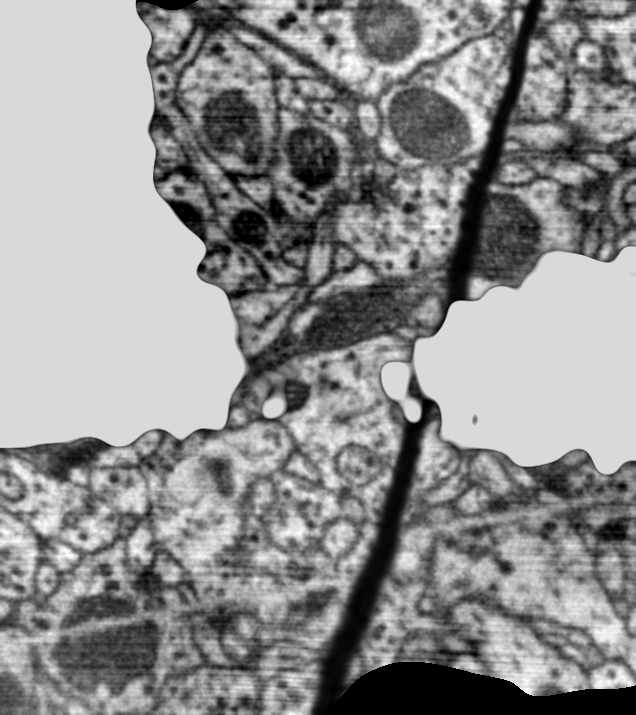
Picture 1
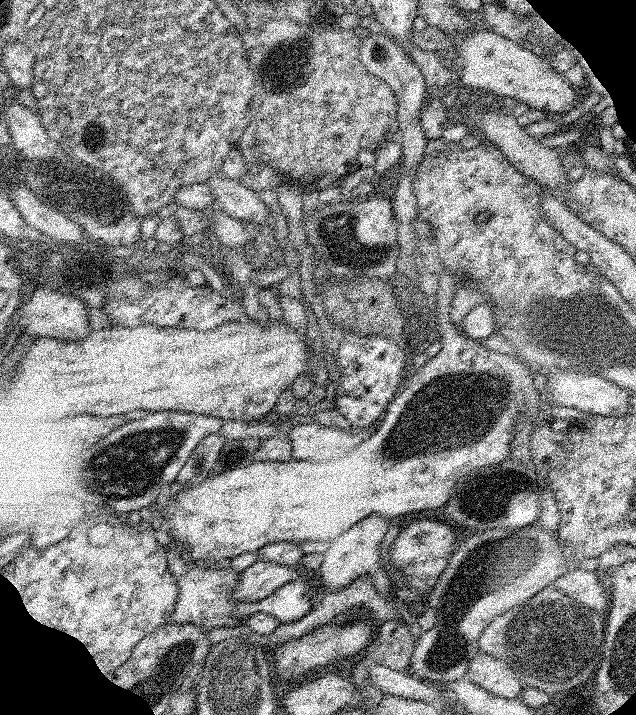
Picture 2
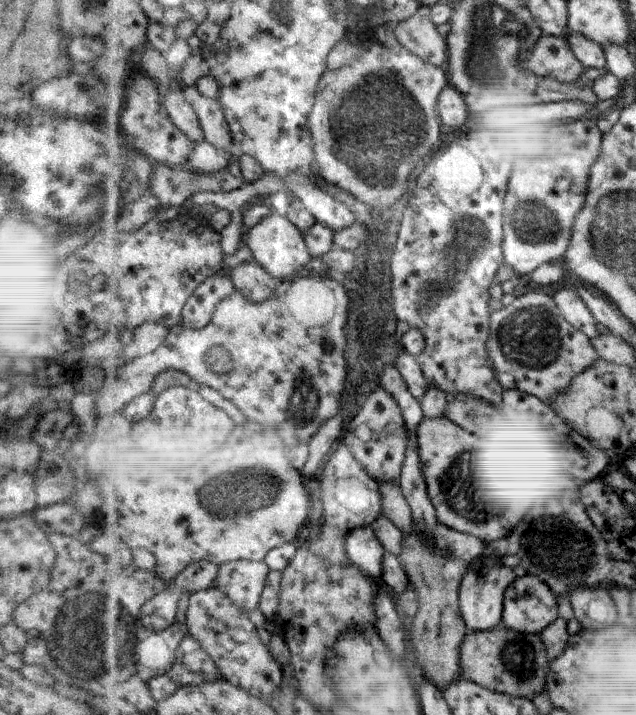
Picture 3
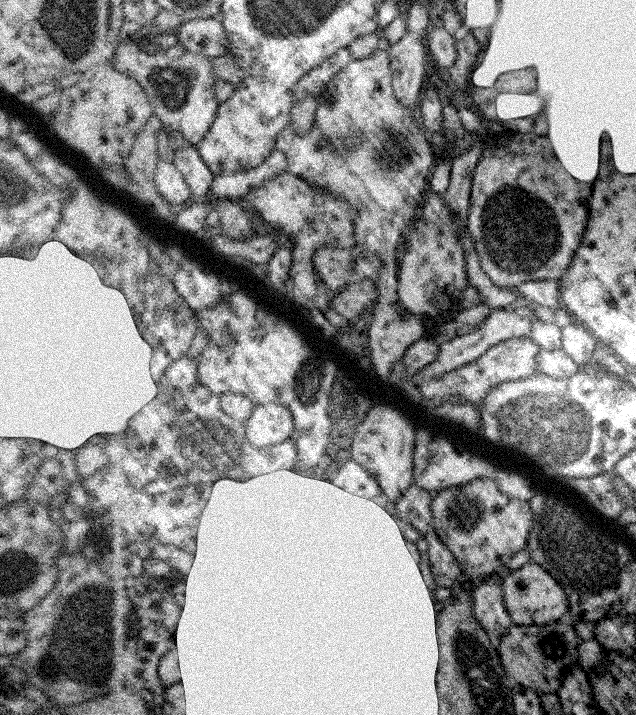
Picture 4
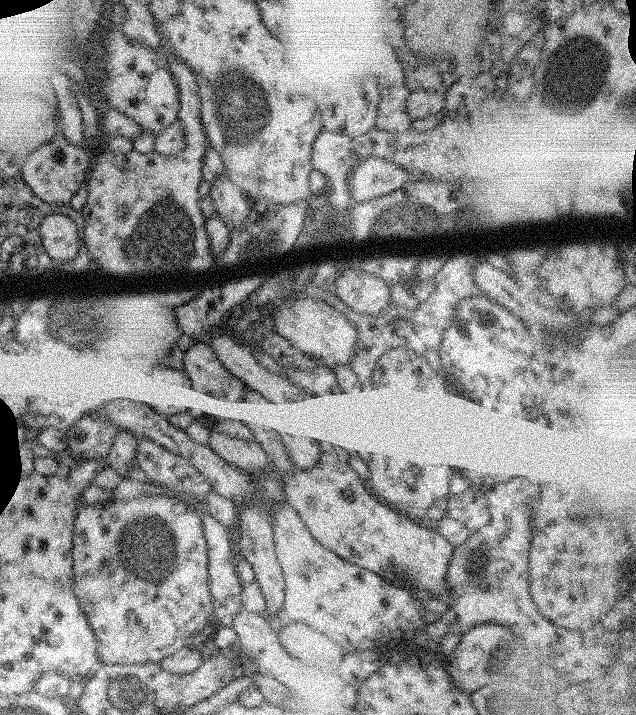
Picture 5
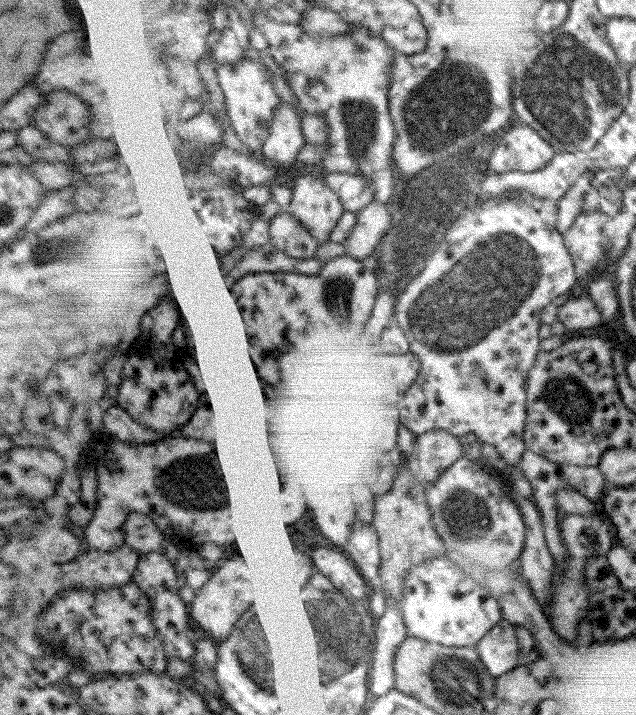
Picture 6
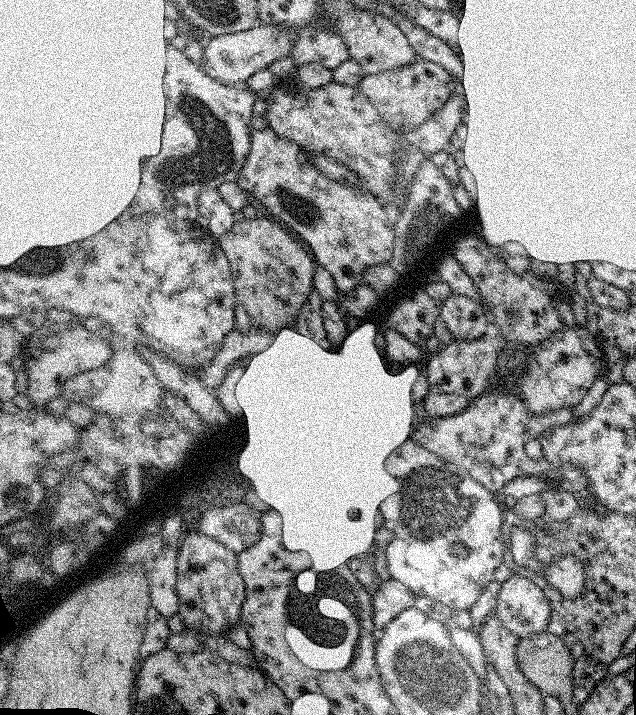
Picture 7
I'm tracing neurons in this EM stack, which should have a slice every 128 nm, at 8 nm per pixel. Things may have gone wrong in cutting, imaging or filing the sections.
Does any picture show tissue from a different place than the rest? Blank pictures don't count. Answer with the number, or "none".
2

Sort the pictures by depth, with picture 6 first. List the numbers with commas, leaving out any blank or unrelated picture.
6, 3, 1, 4, 5, 7

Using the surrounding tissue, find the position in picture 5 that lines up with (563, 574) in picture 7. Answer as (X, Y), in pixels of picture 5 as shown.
(19, 216)

